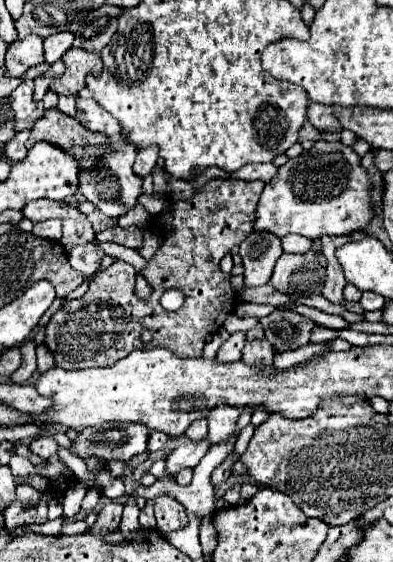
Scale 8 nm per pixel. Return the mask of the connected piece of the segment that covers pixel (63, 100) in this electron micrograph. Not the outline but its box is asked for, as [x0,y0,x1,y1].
[58,96,78,118]

